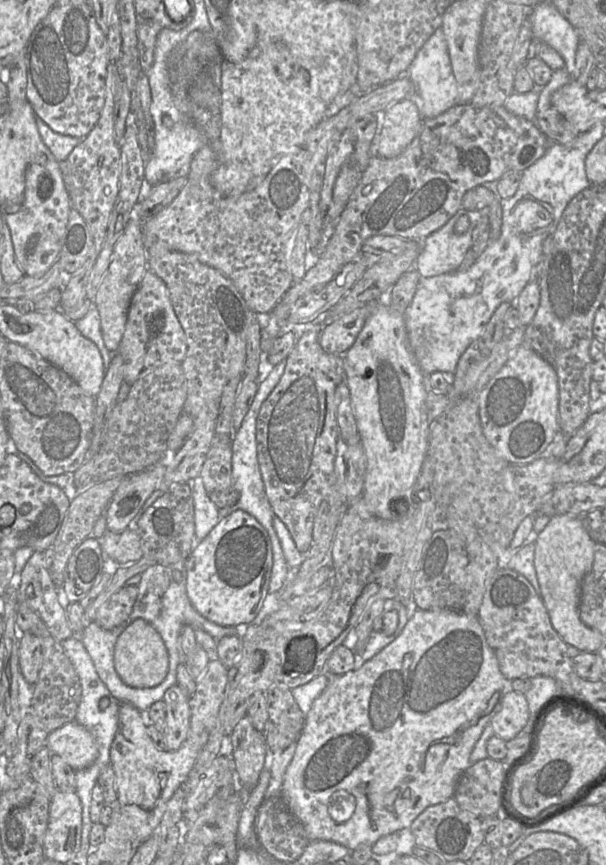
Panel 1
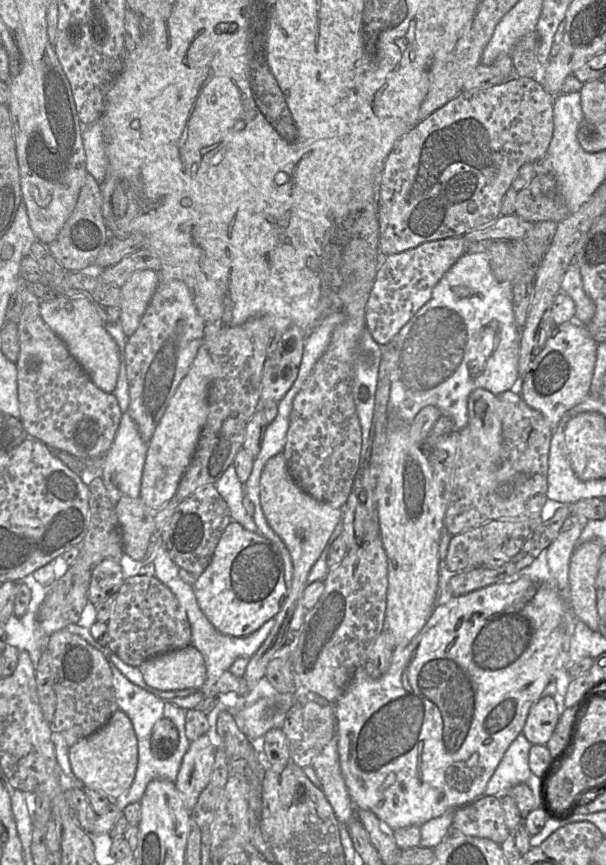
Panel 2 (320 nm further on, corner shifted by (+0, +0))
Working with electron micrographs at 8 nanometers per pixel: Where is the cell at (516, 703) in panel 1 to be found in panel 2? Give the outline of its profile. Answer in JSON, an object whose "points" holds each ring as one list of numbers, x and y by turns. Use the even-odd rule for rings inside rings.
{"points":[[542,696,530,708,522,734,532,745,546,745,562,712,552,696]]}

